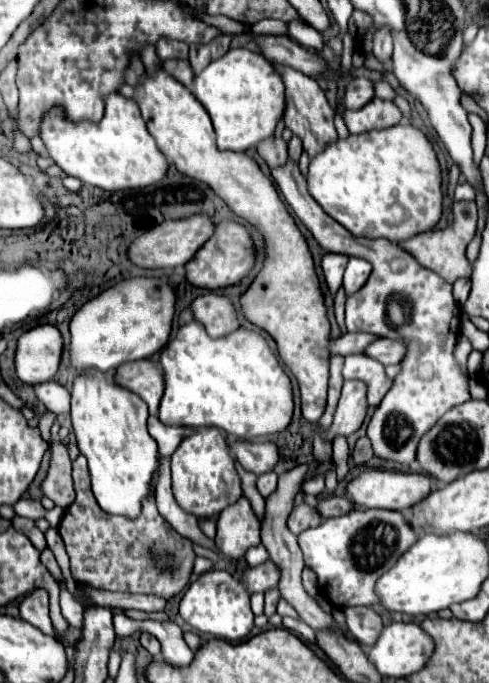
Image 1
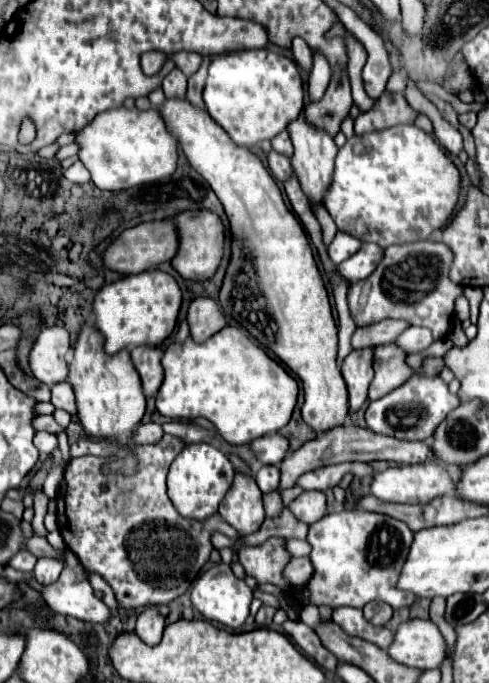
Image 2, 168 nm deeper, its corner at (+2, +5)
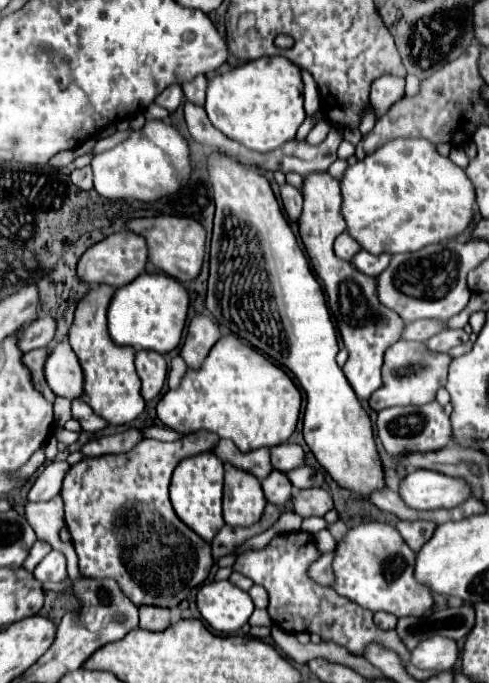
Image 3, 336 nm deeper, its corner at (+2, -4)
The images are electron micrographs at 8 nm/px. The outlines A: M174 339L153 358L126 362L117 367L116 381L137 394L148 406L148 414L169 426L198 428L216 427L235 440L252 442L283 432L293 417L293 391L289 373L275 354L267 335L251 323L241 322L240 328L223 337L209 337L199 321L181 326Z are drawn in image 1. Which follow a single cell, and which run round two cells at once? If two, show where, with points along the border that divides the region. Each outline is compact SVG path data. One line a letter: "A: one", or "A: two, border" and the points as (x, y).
A: two, border (156, 359), (163, 371), (164, 379), (163, 393), (157, 410), (158, 415)

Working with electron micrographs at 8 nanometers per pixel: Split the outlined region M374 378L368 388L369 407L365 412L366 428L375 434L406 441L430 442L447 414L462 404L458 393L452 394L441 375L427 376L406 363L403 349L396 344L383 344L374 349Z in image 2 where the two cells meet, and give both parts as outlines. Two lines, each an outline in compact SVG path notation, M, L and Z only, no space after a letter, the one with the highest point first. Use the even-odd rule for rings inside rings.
M383 344L374 349L372 360L374 378L368 388L368 400L383 398L392 390L405 383L414 373L406 363L403 349L396 344Z
M415 370L401 386L379 398L371 401L365 412L366 428L375 434L392 436L406 441L430 442L432 435L447 414L462 404L458 393L452 394L449 383L441 379L441 375L427 376Z

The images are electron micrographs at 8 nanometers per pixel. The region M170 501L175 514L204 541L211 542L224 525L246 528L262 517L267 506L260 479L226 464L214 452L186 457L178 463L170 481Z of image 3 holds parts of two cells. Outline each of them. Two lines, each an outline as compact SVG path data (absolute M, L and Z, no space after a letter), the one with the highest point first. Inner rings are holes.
M214 452L192 455L178 463L170 481L170 501L175 514L187 527L208 542L226 525L222 514L224 464Z
M224 464L222 514L226 525L246 528L262 517L267 506L260 479L234 465Z

